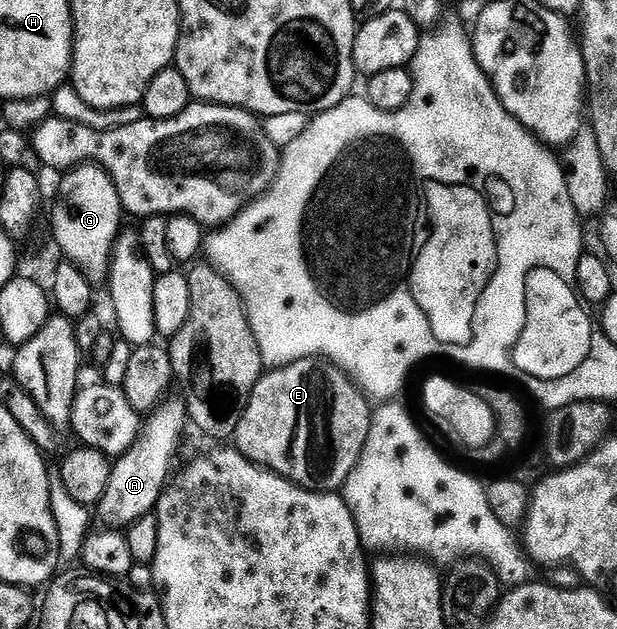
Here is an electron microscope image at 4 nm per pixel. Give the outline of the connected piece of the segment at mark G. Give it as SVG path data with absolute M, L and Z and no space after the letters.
M85 164L67 171L61 178L64 179L60 182L60 199L52 214L52 234L56 237L53 238L54 244L90 283L107 283L116 240L122 233L122 207L112 176L100 169L99 165Z

